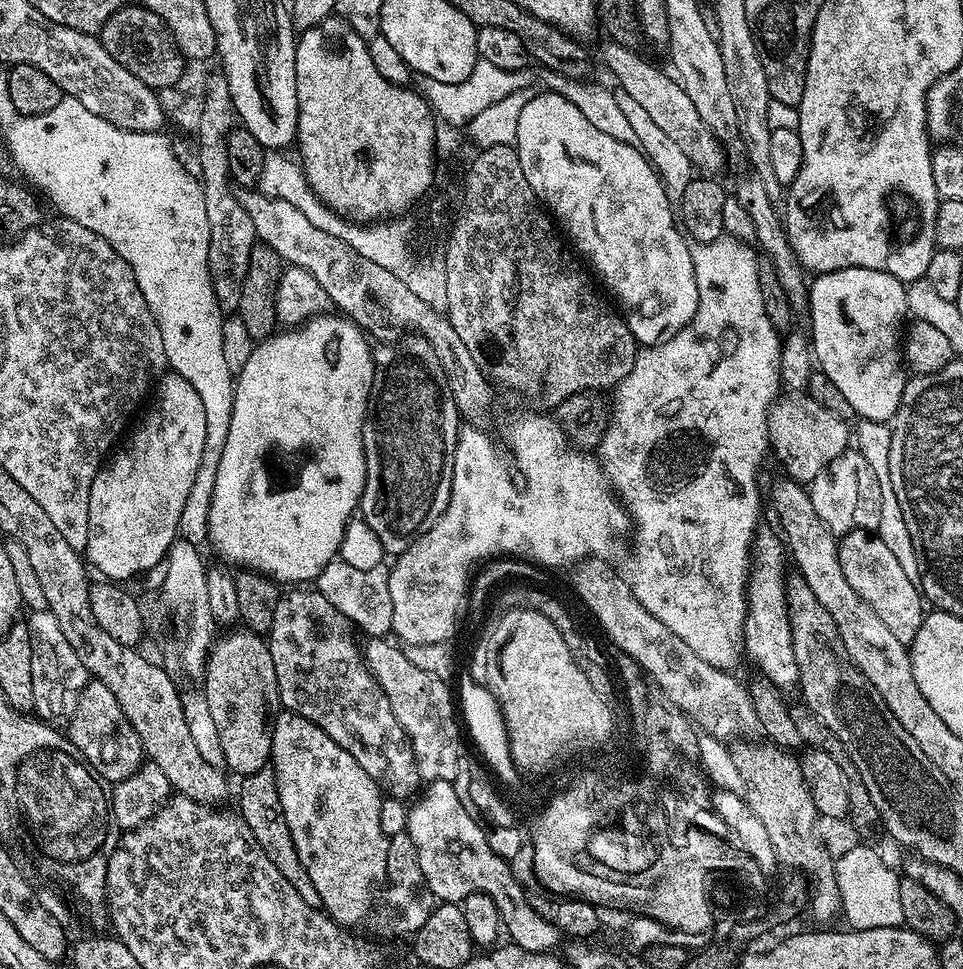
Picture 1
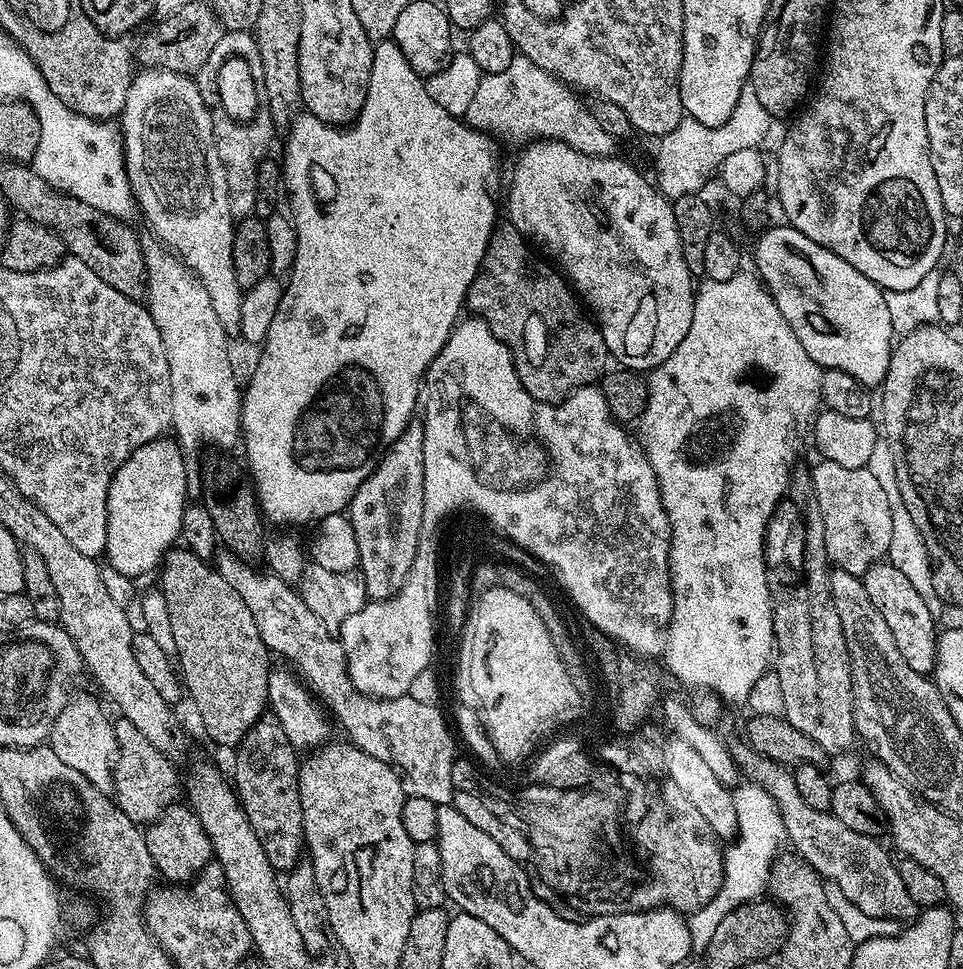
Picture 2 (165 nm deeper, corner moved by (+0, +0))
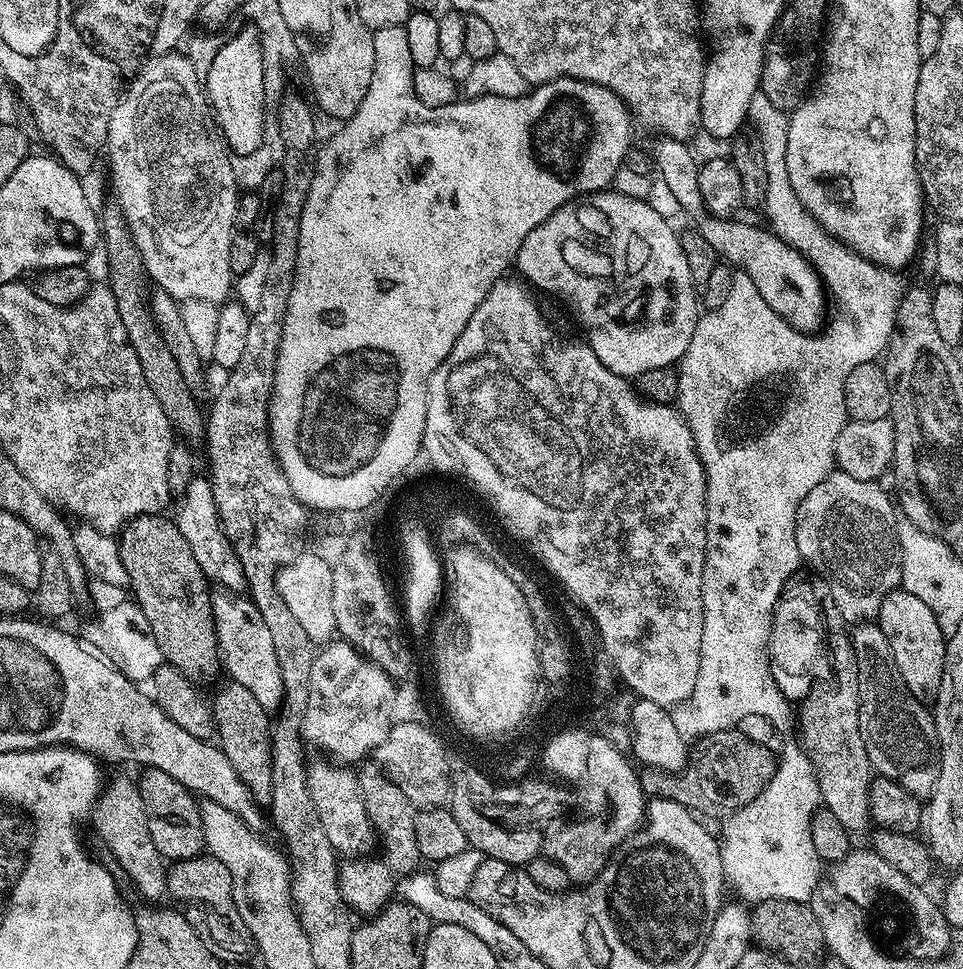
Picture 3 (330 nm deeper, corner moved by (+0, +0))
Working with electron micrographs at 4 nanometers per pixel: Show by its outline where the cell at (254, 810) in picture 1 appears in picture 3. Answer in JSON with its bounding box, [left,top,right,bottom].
[210,682,274,806]

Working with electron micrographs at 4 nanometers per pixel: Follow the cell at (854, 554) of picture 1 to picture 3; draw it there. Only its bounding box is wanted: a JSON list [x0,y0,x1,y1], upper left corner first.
[878,586,946,702]

